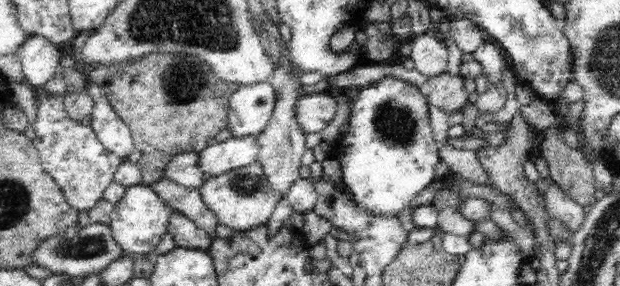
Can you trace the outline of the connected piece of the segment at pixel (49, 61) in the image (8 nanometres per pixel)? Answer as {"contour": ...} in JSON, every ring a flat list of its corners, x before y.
{"contour":[[41,35,31,36,20,51,24,81,41,90,62,69,59,60,62,53,49,39]]}

